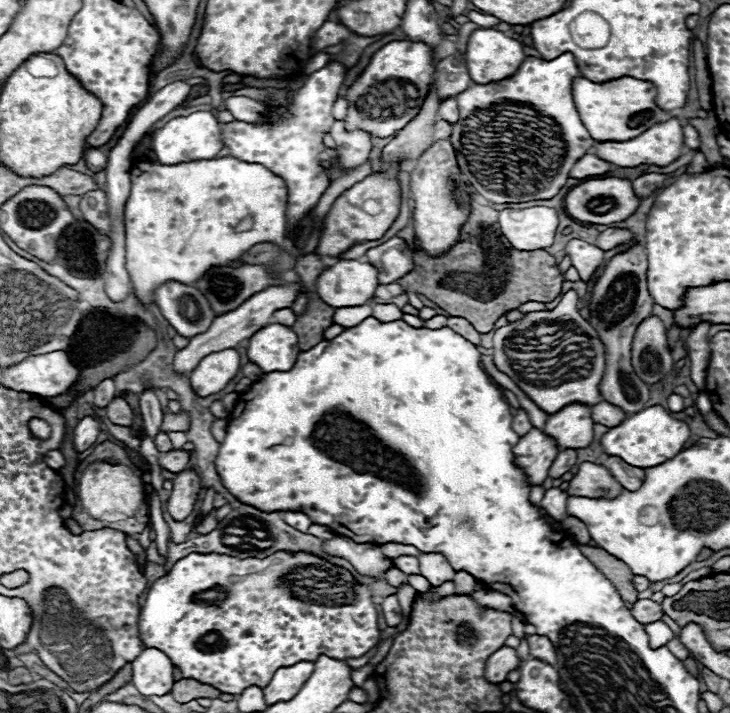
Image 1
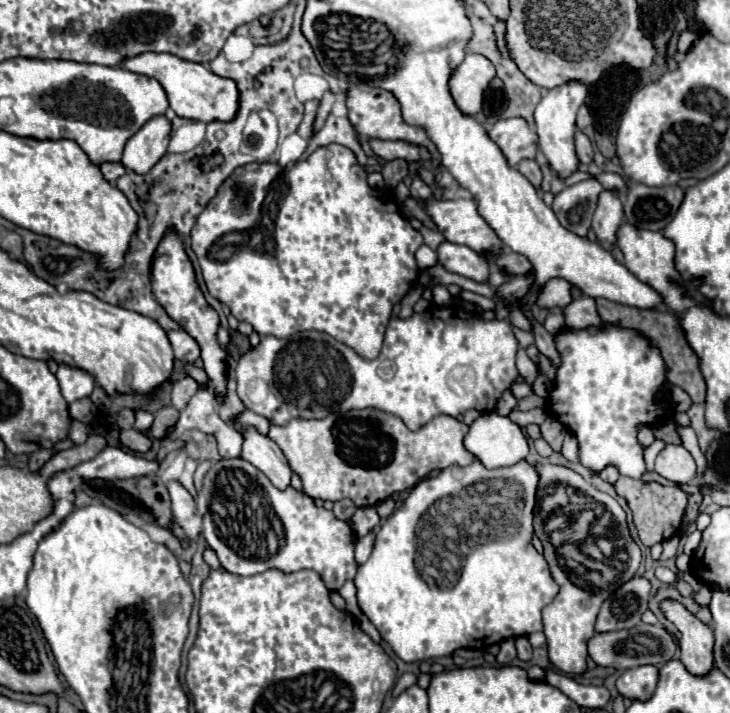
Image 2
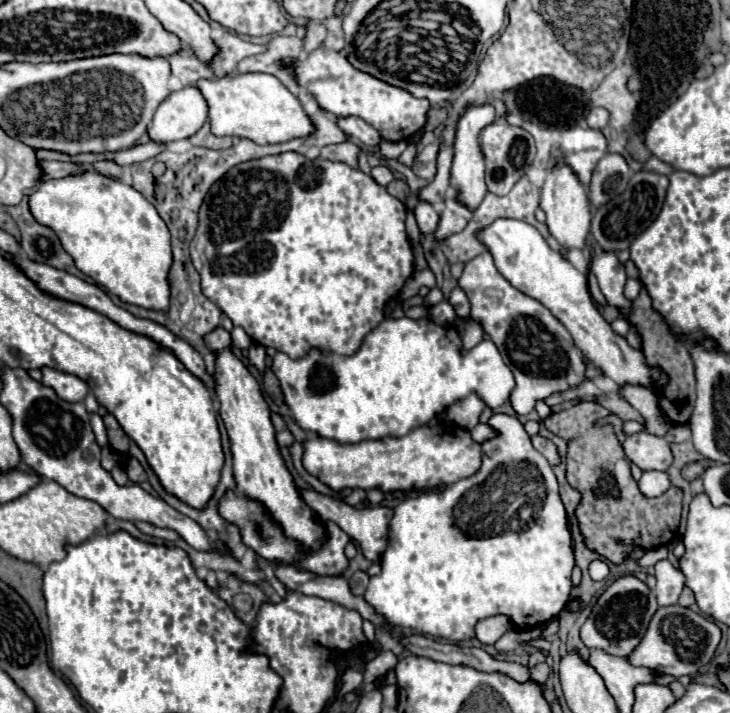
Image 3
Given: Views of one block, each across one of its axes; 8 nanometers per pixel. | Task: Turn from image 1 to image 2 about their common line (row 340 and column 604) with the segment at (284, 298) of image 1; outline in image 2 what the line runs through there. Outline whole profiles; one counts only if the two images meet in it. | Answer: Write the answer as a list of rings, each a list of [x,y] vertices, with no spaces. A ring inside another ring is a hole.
[[[602,190],[592,216],[592,230],[600,242],[616,242],[616,230],[622,224],[622,202],[614,190]]]

